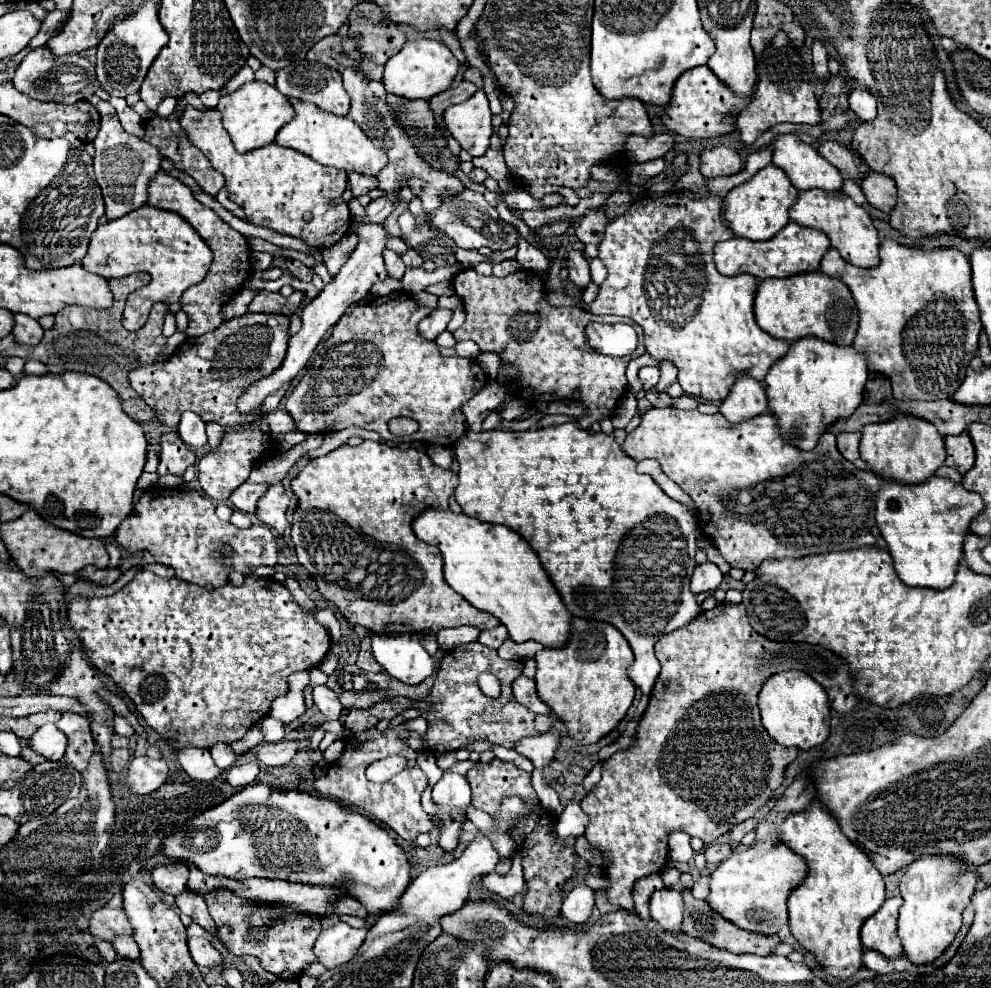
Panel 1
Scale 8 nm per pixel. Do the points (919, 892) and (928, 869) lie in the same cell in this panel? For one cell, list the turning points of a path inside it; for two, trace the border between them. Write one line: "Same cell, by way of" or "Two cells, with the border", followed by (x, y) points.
Same cell, by way of (923, 891)

